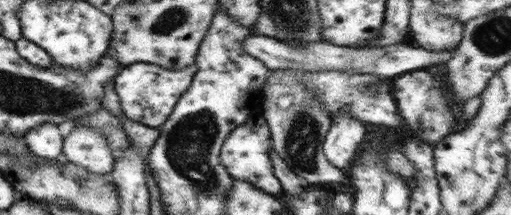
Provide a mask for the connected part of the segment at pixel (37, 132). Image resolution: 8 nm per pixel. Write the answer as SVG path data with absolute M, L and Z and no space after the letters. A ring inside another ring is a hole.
M39 124L26 131L23 137L32 154L50 161L62 158L63 137L57 124Z

